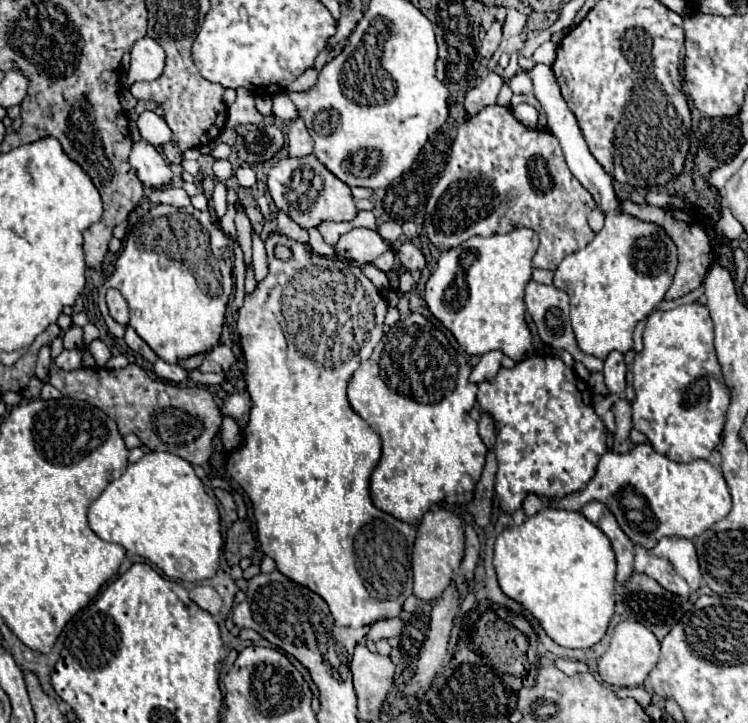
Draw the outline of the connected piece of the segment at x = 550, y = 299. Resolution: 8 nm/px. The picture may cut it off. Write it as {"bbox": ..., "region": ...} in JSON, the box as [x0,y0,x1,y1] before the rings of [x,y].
{"bbox":[525,281,577,353],"region":[[[529,281],[525,287],[525,305],[543,343],[571,353],[577,343],[571,331],[569,295],[553,285]]]}

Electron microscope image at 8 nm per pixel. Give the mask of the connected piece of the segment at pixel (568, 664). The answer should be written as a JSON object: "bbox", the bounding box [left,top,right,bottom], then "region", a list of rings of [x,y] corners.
{"bbox":[555,659,589,675],"region":[[[557,659],[555,665],[557,665],[565,675],[577,675],[577,673],[589,671],[589,669],[587,669],[587,663],[583,663],[583,661],[573,661],[573,659]]]}

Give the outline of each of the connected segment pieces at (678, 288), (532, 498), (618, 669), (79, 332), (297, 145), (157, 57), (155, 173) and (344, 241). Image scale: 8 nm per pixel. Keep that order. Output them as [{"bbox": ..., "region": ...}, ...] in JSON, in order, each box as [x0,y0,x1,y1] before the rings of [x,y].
[{"bbox":[621,201,715,301],"region":[[[623,201],[621,203],[621,209],[625,213],[629,213],[629,215],[639,217],[641,221],[651,221],[651,223],[661,225],[671,235],[671,239],[675,241],[675,245],[679,249],[679,265],[677,265],[677,273],[675,273],[673,285],[671,285],[671,289],[665,295],[667,301],[669,299],[675,299],[675,297],[681,297],[681,295],[687,295],[689,291],[697,289],[703,283],[703,279],[705,279],[705,275],[707,275],[707,271],[709,271],[709,267],[713,263],[713,257],[715,257],[713,255],[713,247],[711,247],[711,239],[707,235],[707,225],[705,225],[703,217],[699,217],[695,213],[689,213],[687,215],[685,211],[659,209],[659,207],[651,207],[651,205],[639,207],[633,201]]]},{"bbox":[523,493,547,517],"region":[[[527,493],[527,497],[525,497],[525,501],[523,501],[523,511],[531,517],[531,515],[535,515],[539,509],[543,509],[543,507],[547,507],[545,505],[545,501],[539,497],[539,495],[535,495],[535,493]]]},{"bbox":[599,621,659,687],"region":[[[621,621],[615,627],[609,649],[599,659],[599,677],[613,687],[639,687],[659,661],[659,651],[659,641],[647,627],[637,621]]]},{"bbox":[63,325,83,349],"region":[[[71,325],[69,331],[65,331],[65,335],[63,335],[63,345],[65,345],[65,349],[81,347],[83,345],[83,329],[77,325]]]},{"bbox":[289,119,313,157],"region":[[[295,119],[289,127],[289,155],[291,157],[305,157],[309,153],[313,153],[313,139],[303,123],[303,119]]]},{"bbox":[127,37,165,85],"region":[[[151,37],[139,39],[131,49],[131,67],[127,73],[129,85],[135,81],[155,81],[163,73],[165,51]]]},{"bbox":[129,141,173,189],"region":[[[139,141],[139,143],[133,145],[129,163],[135,169],[139,181],[147,189],[167,187],[171,183],[171,179],[173,179],[173,171],[165,163],[163,155],[147,141]]]},{"bbox":[337,229,393,265],"region":[[[351,229],[341,235],[337,243],[337,257],[355,261],[357,265],[373,263],[381,253],[393,249],[377,231],[371,229]]]}]

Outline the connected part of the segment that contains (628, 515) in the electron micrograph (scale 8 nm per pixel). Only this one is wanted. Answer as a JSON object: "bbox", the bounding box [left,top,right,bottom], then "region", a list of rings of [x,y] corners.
{"bbox":[547,443,731,549],"region":[[[639,443],[627,453],[607,451],[599,461],[597,475],[583,491],[559,499],[551,497],[547,499],[547,505],[581,511],[581,507],[589,501],[607,505],[617,517],[617,523],[625,535],[633,543],[639,543],[647,549],[651,549],[661,537],[669,535],[695,539],[731,511],[731,493],[719,469],[705,459],[675,463],[657,453],[651,443]]]}

